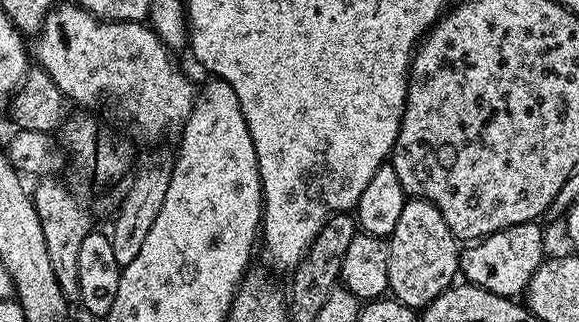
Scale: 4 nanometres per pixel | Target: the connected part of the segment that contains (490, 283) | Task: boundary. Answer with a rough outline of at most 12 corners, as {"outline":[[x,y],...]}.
{"outline":[[541,223],[508,226],[460,252],[461,279],[521,297],[547,255]]}

